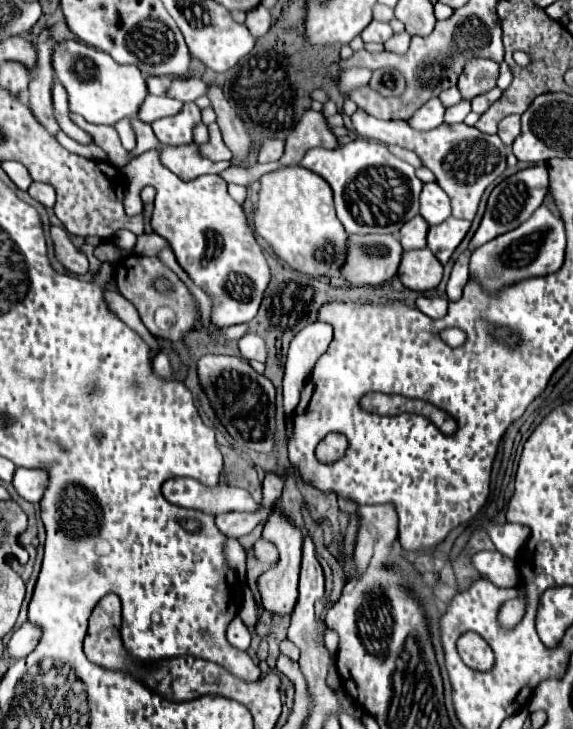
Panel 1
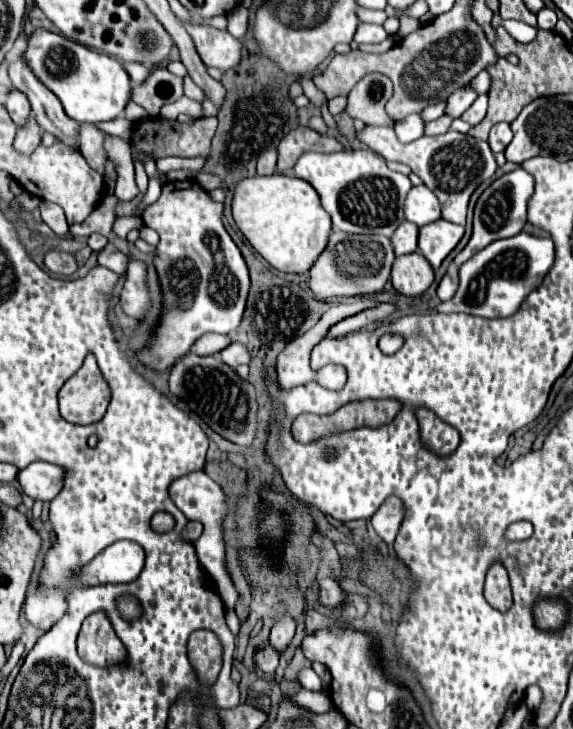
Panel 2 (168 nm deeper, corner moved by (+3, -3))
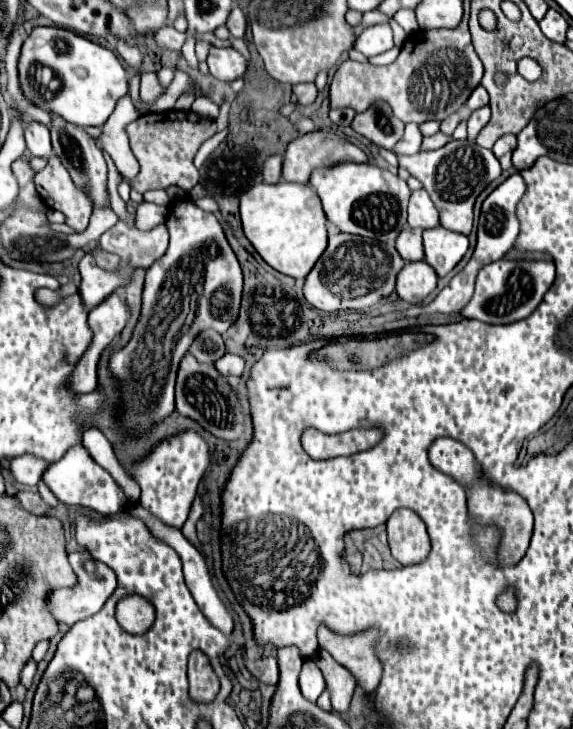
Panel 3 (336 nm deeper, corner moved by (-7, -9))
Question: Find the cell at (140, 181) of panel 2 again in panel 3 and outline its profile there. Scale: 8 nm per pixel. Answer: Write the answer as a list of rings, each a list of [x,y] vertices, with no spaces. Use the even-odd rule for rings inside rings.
[[[164,111],[140,115],[136,121],[126,125],[130,139],[130,149],[140,163],[140,173],[134,179],[124,179],[132,189],[144,193],[148,189],[166,189],[170,185],[190,191],[198,183],[198,169],[192,163],[192,157],[200,145],[216,133],[214,119],[202,117],[194,111]]]

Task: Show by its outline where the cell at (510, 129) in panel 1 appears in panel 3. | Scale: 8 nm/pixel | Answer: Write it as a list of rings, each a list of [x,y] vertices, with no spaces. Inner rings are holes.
[[[502,135],[502,137],[494,143],[492,153],[500,159],[504,153],[512,153],[514,147],[516,147],[516,137],[514,137],[514,135]]]

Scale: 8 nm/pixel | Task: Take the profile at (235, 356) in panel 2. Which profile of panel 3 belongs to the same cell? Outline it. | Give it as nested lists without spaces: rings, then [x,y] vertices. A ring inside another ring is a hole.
[[[226,353],[226,355],[220,357],[220,361],[214,363],[214,367],[216,367],[216,371],[218,371],[220,375],[224,375],[224,377],[226,377],[226,375],[242,375],[242,371],[244,371],[244,359],[238,357],[238,355]]]

